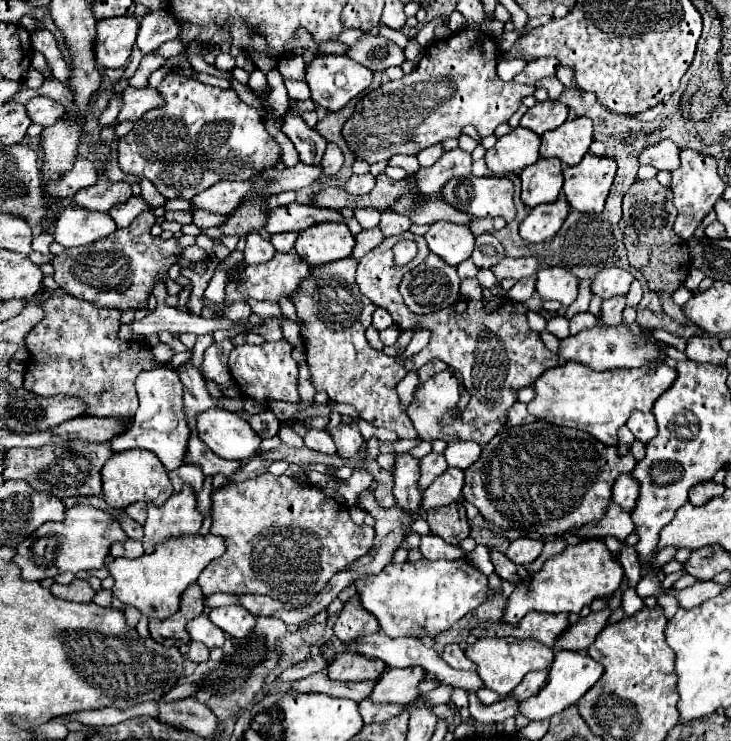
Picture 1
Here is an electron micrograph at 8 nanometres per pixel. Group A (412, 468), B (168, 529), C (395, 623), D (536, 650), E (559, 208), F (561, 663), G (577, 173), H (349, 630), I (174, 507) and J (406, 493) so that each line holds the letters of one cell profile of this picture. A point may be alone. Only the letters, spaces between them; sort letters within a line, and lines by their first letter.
A J
B I
C
D
E
F
G
H

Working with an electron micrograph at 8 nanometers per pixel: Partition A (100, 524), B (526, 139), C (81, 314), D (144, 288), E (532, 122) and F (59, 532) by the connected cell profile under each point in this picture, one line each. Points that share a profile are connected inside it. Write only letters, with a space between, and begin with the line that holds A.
A F
B
C
D
E

